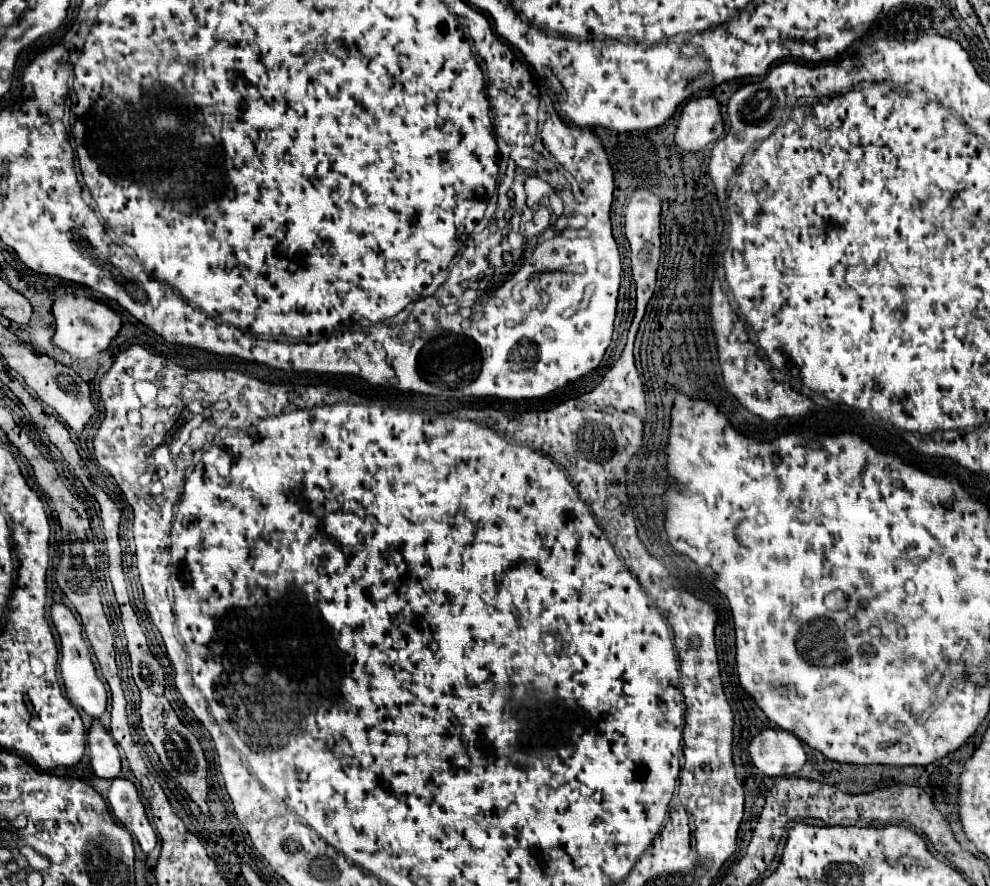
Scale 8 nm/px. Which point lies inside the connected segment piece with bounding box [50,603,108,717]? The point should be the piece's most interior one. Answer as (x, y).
(83, 688)

